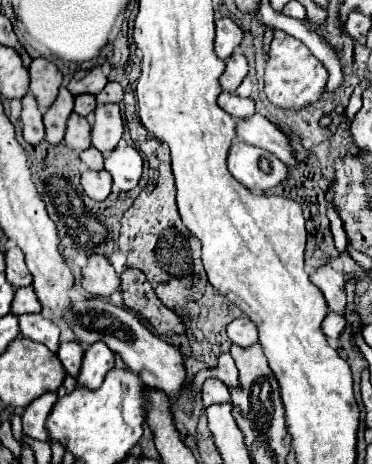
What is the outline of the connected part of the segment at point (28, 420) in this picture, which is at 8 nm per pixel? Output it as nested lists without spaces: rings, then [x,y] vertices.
[[[44,393],[44,397],[38,397],[36,401],[32,401],[32,405],[28,405],[22,413],[22,431],[24,435],[38,439],[38,441],[46,441],[46,429],[44,429],[44,421],[52,409],[52,405],[56,403],[58,395],[56,393]]]

